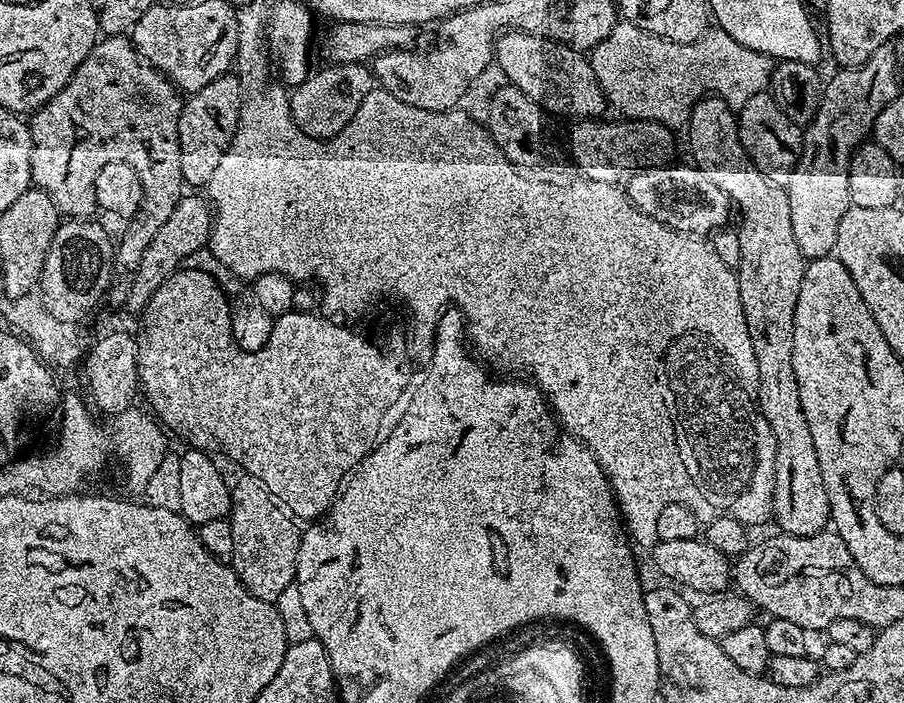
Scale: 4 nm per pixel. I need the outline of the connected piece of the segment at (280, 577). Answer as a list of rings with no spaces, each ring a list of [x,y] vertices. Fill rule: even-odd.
[[[240,474],[231,489],[230,519],[234,530],[234,550],[230,557],[230,566],[252,596],[274,602],[280,592],[296,579],[301,525],[290,509],[270,490],[270,486],[266,486],[266,482]]]

